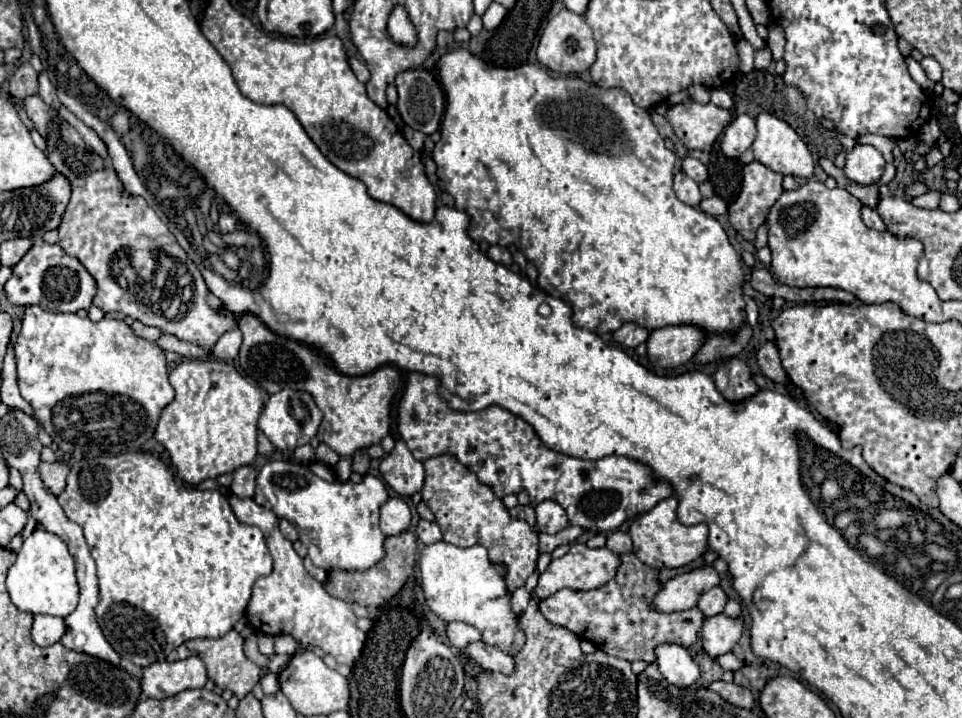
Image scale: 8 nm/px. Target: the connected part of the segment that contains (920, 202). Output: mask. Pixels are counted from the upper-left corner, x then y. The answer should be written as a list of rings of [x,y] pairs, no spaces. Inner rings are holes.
[[[928,190],[926,194],[922,194],[922,196],[916,196],[914,200],[912,200],[912,204],[914,206],[920,206],[920,208],[938,208],[938,204],[940,204],[940,198],[942,198],[942,192],[938,192],[938,190]]]

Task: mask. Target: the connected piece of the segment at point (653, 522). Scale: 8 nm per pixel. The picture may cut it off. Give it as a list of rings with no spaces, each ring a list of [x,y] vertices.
[[[676,496],[660,500],[652,510],[640,514],[634,518],[634,522],[628,528],[628,534],[634,542],[634,554],[652,568],[680,568],[684,564],[690,564],[696,560],[704,550],[708,542],[708,526],[706,524],[694,524],[684,526],[676,518]]]

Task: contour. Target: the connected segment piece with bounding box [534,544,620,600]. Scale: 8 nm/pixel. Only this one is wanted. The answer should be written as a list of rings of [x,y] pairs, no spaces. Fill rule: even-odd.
[[[572,544],[570,550],[562,558],[554,558],[550,562],[550,566],[540,574],[540,580],[538,580],[538,586],[534,588],[534,594],[540,600],[544,600],[564,586],[572,586],[574,590],[594,590],[596,586],[604,586],[604,582],[608,582],[612,578],[612,574],[616,574],[618,564],[620,564],[618,554],[610,552],[608,548],[590,550],[584,544]]]

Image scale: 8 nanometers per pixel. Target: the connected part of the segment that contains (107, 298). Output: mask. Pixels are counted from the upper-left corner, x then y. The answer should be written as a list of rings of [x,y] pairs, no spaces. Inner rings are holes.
[[[104,168],[84,178],[76,178],[70,186],[72,196],[58,226],[60,246],[66,254],[78,258],[84,268],[96,278],[98,290],[94,296],[94,304],[98,308],[102,308],[104,312],[122,312],[148,326],[162,328],[164,334],[172,334],[206,350],[212,350],[216,340],[226,330],[236,328],[232,312],[214,312],[206,304],[208,288],[196,264],[188,258],[182,246],[174,242],[172,232],[146,204],[146,200],[142,196],[130,196],[124,192],[122,182],[118,180],[118,174],[112,168]],[[154,248],[166,248],[166,256],[176,258],[178,262],[176,268],[168,270],[168,276],[162,286],[156,284],[158,262],[152,254]],[[118,252],[126,252],[132,268],[126,266],[126,270],[112,272],[112,260]],[[130,270],[134,272],[132,278]]]

